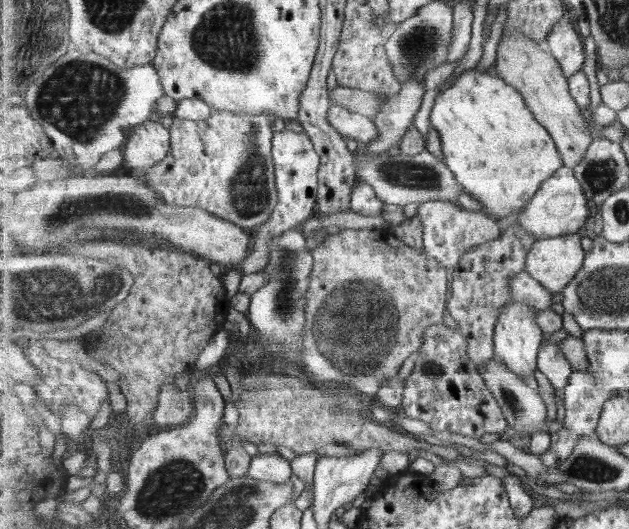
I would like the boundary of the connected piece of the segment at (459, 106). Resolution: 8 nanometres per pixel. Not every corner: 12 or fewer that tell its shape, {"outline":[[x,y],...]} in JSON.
{"outline":[[468,70],[430,120],[490,219],[520,215],[564,168],[495,72]]}

